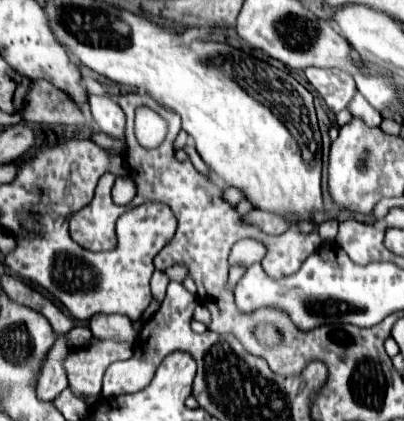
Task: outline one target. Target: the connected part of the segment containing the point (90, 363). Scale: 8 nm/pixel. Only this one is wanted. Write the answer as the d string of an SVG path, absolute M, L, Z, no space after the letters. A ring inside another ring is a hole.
M92 341L86 351L70 351L64 359L70 389L84 399L98 397L102 393L102 377L108 365L129 359L133 353L133 344L116 341Z

